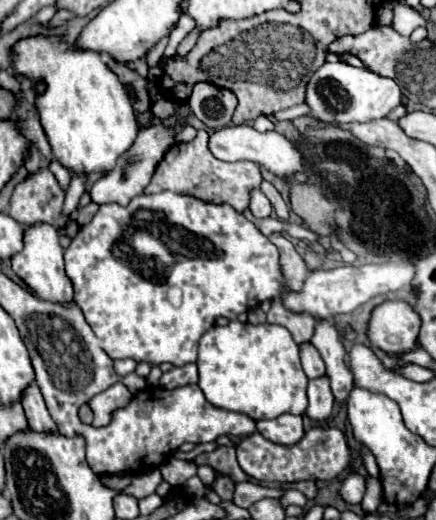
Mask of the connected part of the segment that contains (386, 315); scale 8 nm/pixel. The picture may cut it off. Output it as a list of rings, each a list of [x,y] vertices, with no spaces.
[[[382,302],[368,320],[366,336],[372,348],[386,354],[400,354],[416,348],[416,336],[420,330],[420,318],[406,302]]]

